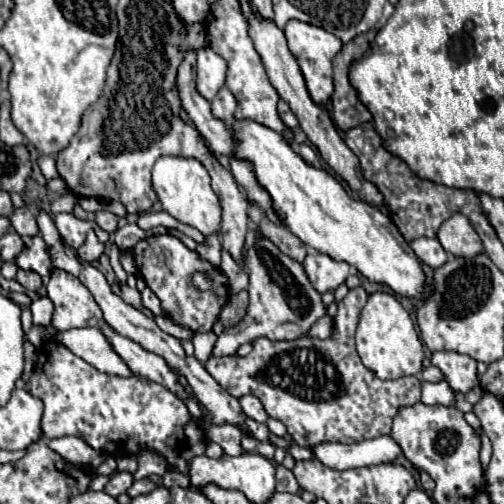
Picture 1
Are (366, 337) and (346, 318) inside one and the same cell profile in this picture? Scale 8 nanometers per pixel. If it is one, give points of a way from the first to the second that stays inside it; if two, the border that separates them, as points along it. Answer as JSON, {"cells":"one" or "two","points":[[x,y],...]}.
{"cells":"two","points":[[368,296],[367,304],[365,304],[361,312],[355,334],[359,358],[377,378],[382,378],[383,380],[403,378]]}

